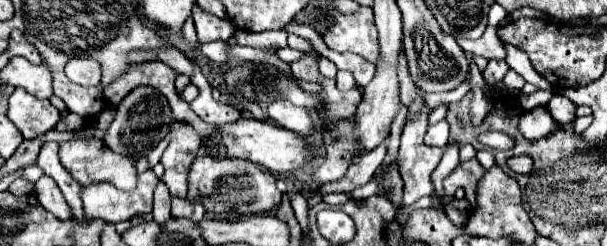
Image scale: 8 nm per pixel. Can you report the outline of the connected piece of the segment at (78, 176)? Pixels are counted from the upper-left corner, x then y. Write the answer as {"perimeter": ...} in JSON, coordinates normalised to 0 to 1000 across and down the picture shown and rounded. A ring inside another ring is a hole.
{"perimeter":[[[120,557],[120,565],[107,573],[107,581],[100,581],[97,589],[97,646],[100,646],[100,671],[117,703],[117,720],[127,744],[133,744],[137,760],[150,752],[150,744],[163,744],[163,736],[180,736],[193,768],[216,776],[222,760],[222,744],[226,744],[226,703],[222,703],[219,654],[213,638],[206,638],[206,630],[186,622],[160,557]]]}

